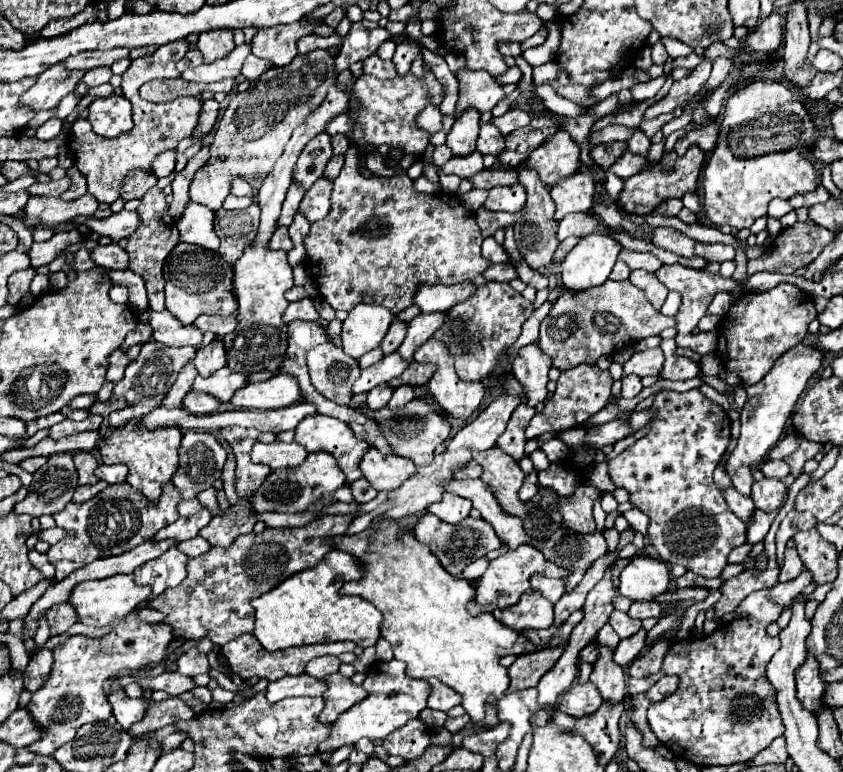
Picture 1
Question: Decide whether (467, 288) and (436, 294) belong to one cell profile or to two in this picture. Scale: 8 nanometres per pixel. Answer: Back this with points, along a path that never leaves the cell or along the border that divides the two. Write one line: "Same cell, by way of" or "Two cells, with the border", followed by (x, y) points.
Same cell, by way of (452, 290)

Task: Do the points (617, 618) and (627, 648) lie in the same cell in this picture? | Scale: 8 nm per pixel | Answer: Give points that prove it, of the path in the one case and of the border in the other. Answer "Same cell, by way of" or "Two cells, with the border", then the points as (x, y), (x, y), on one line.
Two cells, with the border (621, 640), (627, 639), (628, 637), (632, 637), (634, 633), (637, 633), (642, 628)

